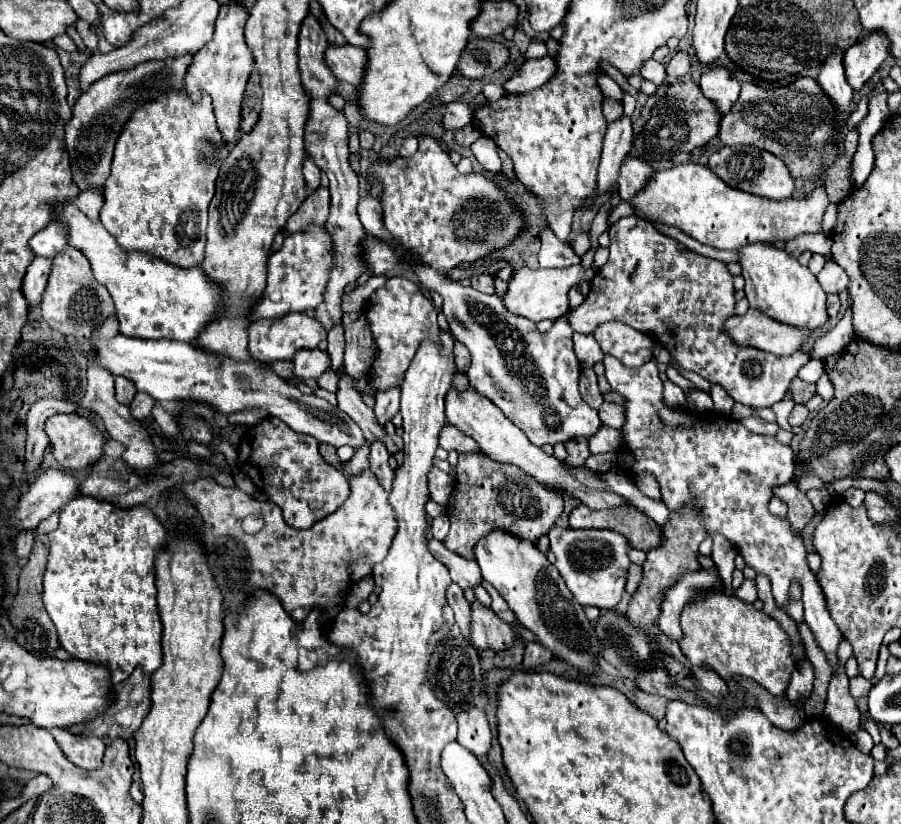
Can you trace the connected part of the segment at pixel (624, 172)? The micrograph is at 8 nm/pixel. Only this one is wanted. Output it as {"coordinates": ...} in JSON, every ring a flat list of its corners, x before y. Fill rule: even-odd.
{"coordinates":[[627,155,625,157,625,163,621,165,621,171,619,171,619,177,617,177,617,185,619,185,619,197,623,201,629,201,631,197,635,197,643,187,645,187,645,181,649,179,649,175,653,173,651,165,637,159,637,157,631,157]]}

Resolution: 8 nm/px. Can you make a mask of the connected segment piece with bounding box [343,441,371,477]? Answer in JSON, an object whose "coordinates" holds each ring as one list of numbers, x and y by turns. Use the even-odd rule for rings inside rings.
{"coordinates":[[369,441,365,445,361,445,355,451,355,455,351,457,351,461,345,463,345,471,343,471,345,477,353,477,353,475,357,475,357,473,361,473,363,469,369,467,369,445,371,445]]}

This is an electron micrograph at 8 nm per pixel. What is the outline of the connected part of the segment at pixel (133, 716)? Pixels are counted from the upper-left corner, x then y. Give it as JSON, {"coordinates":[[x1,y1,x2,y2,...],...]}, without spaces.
{"coordinates":[[137,667,127,681,113,685,113,693,115,693,115,703,105,711,105,715,99,715,91,723,73,725,71,731,77,733,77,735,91,735,91,733,85,733,83,729,93,729,93,735,103,739,105,745,113,743,113,739,123,739,123,741,133,739,135,731,141,727,141,723,143,723,143,719,145,719,145,715,149,713,149,707,151,707,151,675,145,675,141,671,141,667]]}

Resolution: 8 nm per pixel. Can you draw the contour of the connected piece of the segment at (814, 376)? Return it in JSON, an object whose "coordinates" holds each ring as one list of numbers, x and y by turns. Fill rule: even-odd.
{"coordinates":[[811,359,805,367,801,367,799,371,799,377,803,381,809,381,809,383,817,383,817,379,821,379,825,373,825,363,821,359]]}

